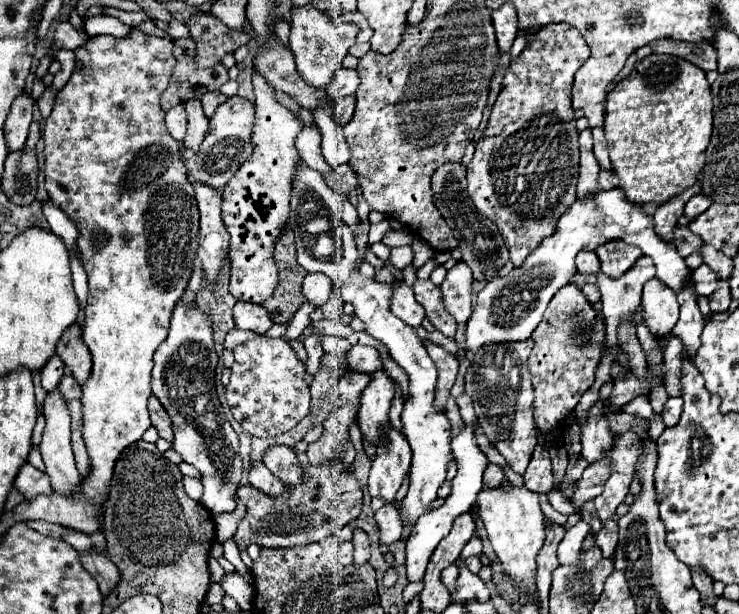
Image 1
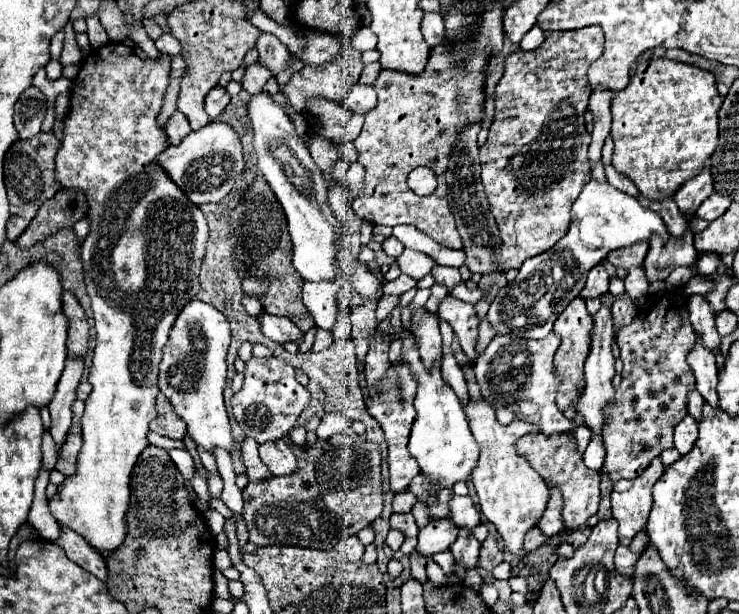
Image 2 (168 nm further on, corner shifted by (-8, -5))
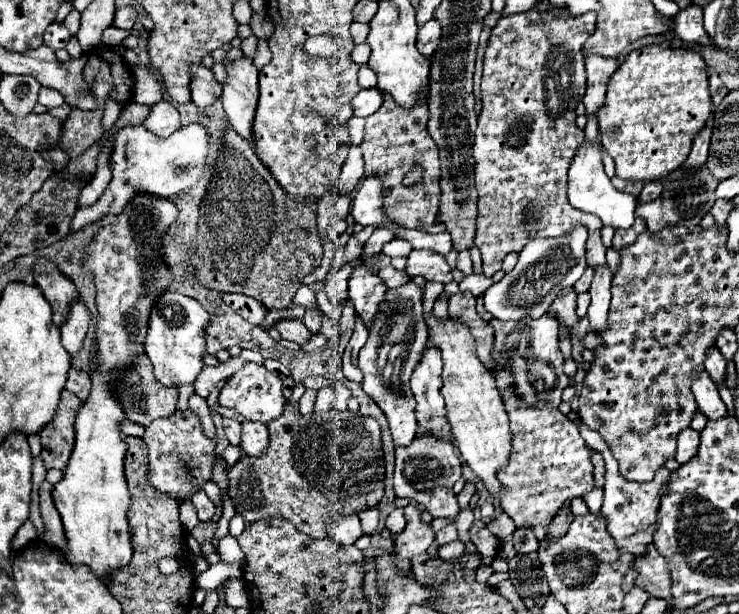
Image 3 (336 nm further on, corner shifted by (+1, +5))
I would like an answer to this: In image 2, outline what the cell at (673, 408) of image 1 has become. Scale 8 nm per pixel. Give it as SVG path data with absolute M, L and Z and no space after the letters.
M688 414L678 426L676 426L676 432L674 432L674 444L676 444L676 450L684 456L688 454L688 450L692 450L694 442L696 442L696 434L698 434L698 424L696 420Z

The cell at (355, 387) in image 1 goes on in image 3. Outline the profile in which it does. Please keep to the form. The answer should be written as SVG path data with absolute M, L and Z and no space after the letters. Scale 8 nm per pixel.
M325 386L317 392L317 400L315 400L315 412L327 412L335 406L335 394L331 386Z

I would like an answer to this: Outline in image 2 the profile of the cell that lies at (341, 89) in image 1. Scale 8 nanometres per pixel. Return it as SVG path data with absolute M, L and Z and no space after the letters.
M358 84L352 88L348 102L346 102L348 110L354 114L368 114L368 110L372 110L376 106L376 92L372 86L364 86Z

